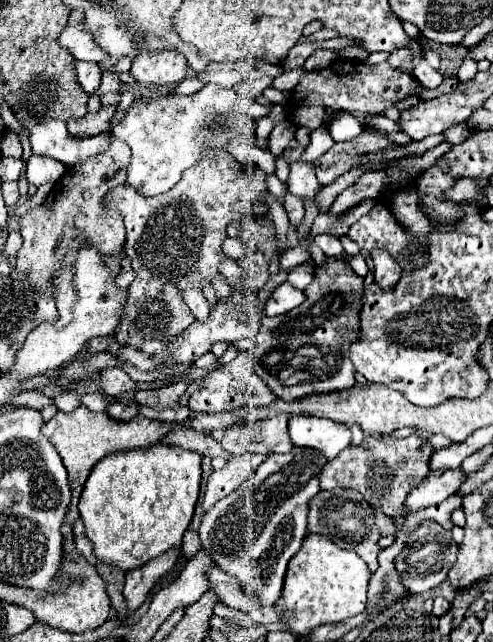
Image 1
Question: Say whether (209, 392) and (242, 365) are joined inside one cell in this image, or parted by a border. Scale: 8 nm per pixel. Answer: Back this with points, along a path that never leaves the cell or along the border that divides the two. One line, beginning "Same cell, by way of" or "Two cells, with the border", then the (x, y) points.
Same cell, by way of (226, 370)

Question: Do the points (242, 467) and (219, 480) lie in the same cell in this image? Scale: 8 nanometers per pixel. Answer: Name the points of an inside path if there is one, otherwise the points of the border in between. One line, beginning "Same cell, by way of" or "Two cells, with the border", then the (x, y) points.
Same cell, by way of (230, 473)

